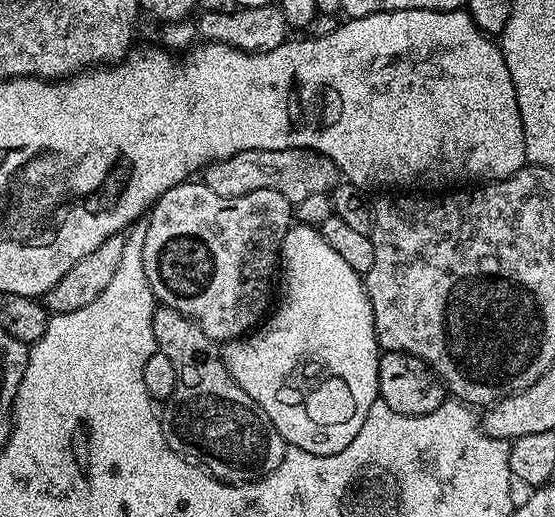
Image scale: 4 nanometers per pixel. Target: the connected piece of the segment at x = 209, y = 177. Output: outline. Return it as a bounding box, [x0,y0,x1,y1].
[202,148,341,206]

